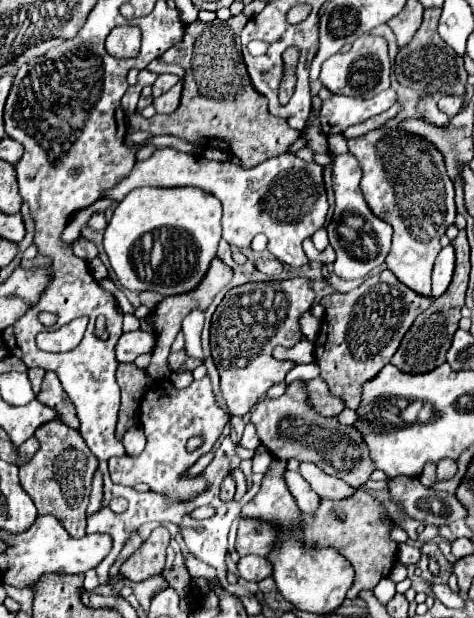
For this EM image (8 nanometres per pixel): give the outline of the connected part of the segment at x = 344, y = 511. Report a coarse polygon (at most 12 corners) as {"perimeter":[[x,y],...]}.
{"perimeter":[[370,493],[302,515],[308,545],[336,547],[356,577],[348,599],[396,563],[386,511]]}

